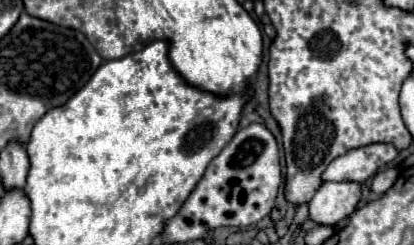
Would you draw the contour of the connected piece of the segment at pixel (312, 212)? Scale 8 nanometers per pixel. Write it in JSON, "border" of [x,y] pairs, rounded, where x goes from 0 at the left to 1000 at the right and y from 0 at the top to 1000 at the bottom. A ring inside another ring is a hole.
{"border":[[[790,739],[746,829],[746,886],[771,918],[809,927],[838,894],[872,812],[872,755],[857,739]]]}

